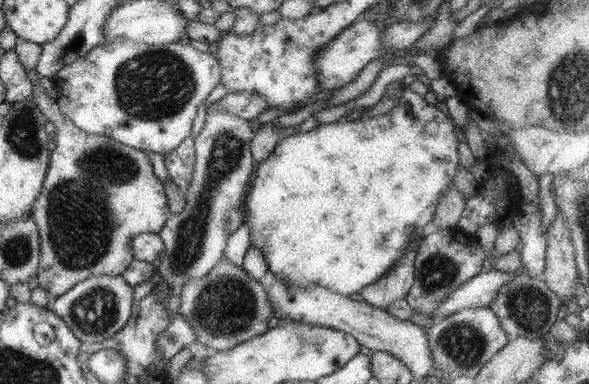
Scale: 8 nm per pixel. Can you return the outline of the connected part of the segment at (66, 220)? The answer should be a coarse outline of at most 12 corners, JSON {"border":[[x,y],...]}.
{"border":[[26,75],[56,129],[35,276],[51,305],[122,276],[130,242],[173,213],[148,154],[78,129]]}

